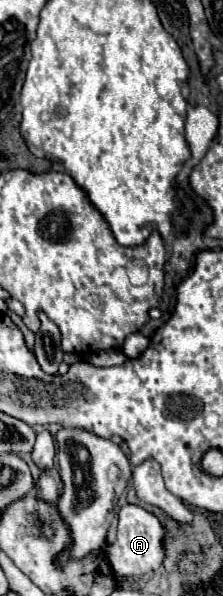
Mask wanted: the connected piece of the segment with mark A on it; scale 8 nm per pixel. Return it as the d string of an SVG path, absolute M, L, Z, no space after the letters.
M126 503L118 511L118 533L116 541L112 543L110 549L106 549L106 559L114 571L116 577L134 577L134 575L146 575L156 571L164 559L166 559L166 549L164 549L164 539L166 539L166 527L164 523L152 513L146 511L140 505Z

